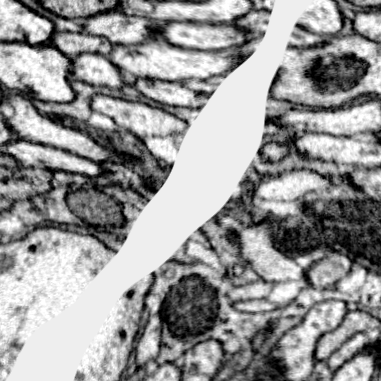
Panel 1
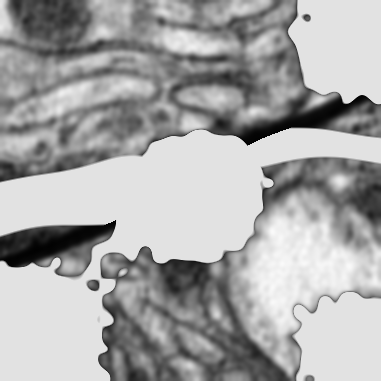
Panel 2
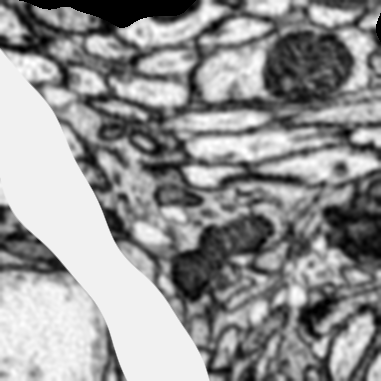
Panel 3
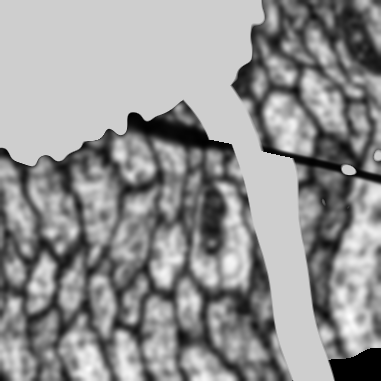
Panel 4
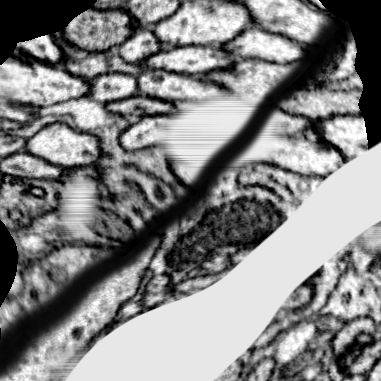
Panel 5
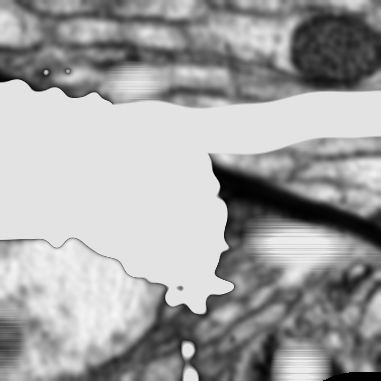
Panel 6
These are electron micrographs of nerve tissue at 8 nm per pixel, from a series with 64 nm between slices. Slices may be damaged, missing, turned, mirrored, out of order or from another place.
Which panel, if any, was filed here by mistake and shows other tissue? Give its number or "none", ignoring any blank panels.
4

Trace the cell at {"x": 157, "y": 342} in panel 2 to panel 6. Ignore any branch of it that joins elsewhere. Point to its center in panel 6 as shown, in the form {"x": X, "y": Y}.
{"x": 263, "y": 295}

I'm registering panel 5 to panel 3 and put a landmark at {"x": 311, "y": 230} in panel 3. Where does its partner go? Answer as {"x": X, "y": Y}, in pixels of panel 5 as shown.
{"x": 351, "y": 266}

